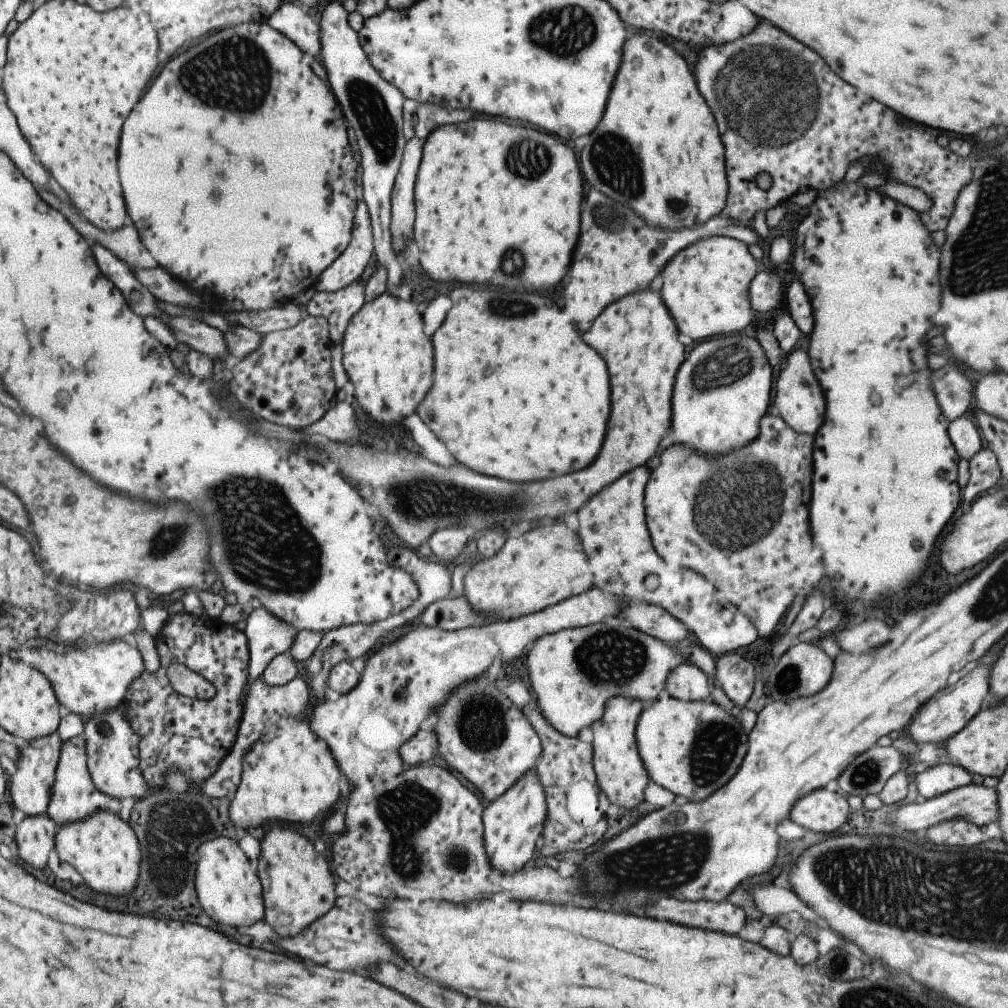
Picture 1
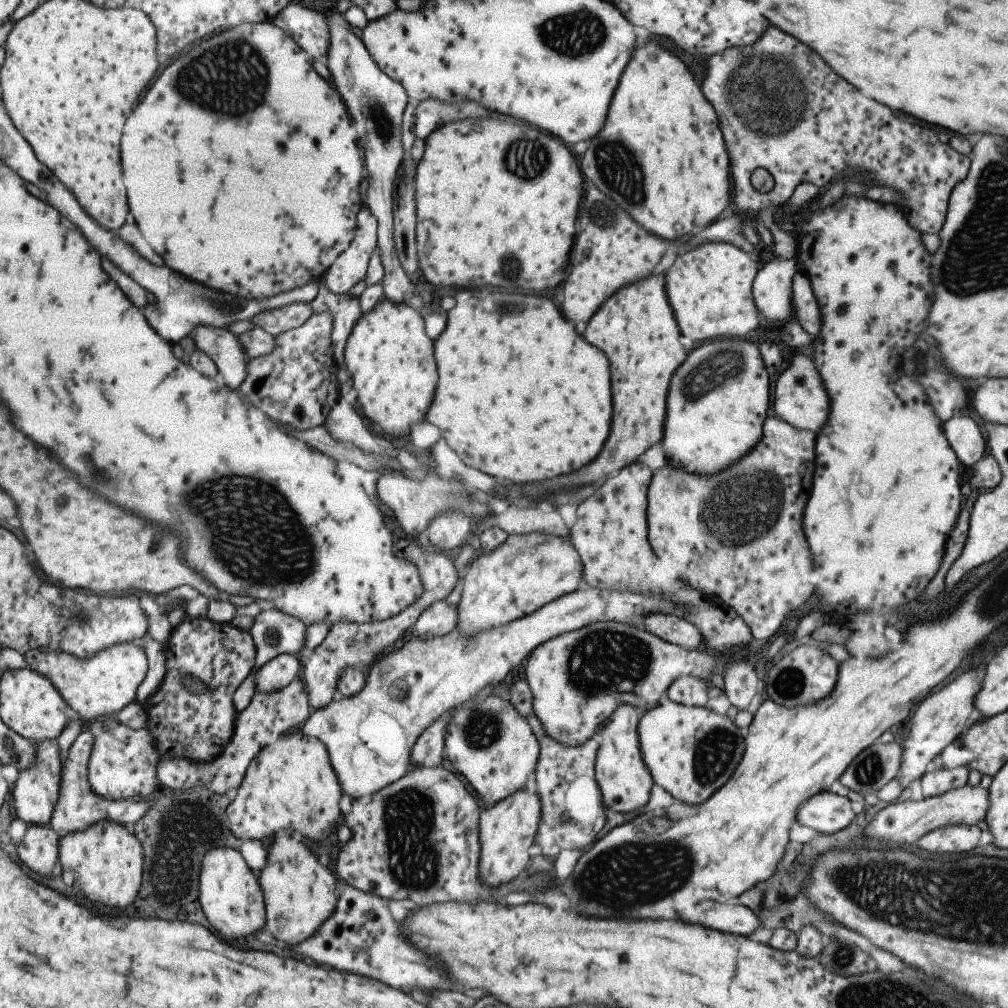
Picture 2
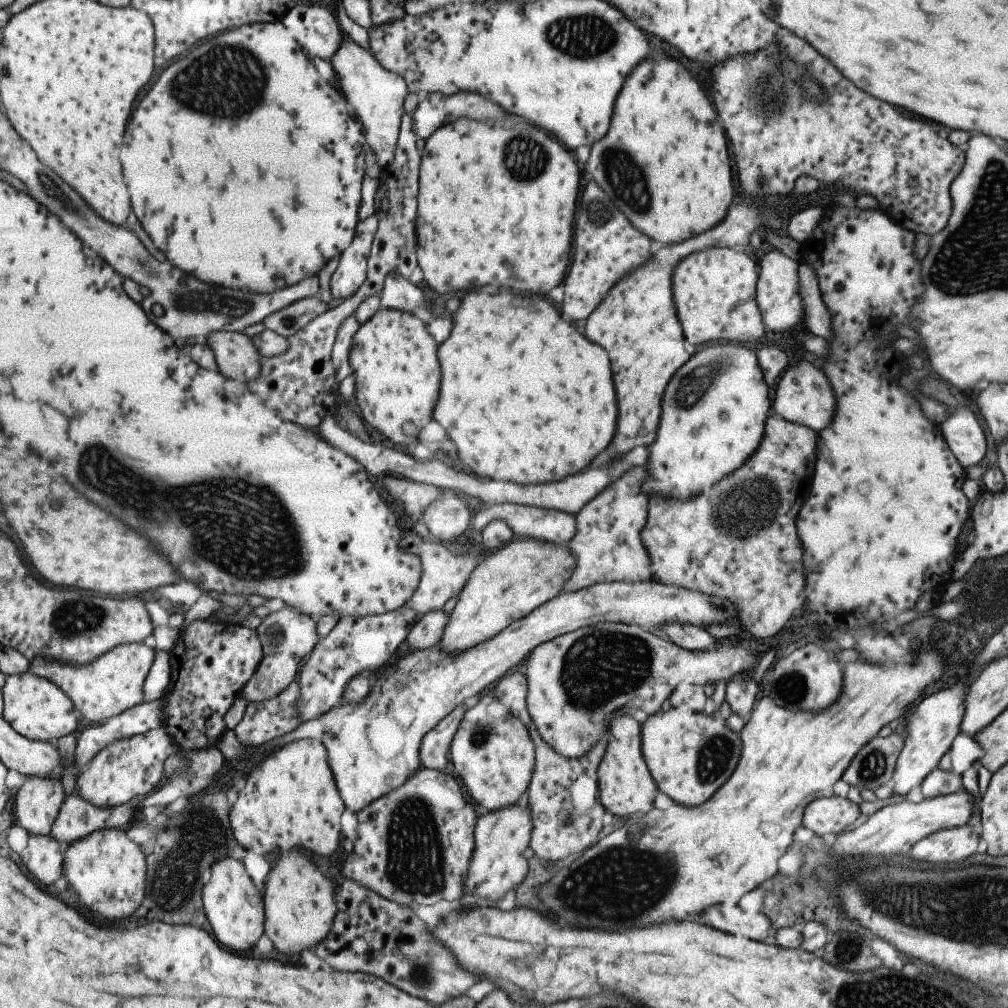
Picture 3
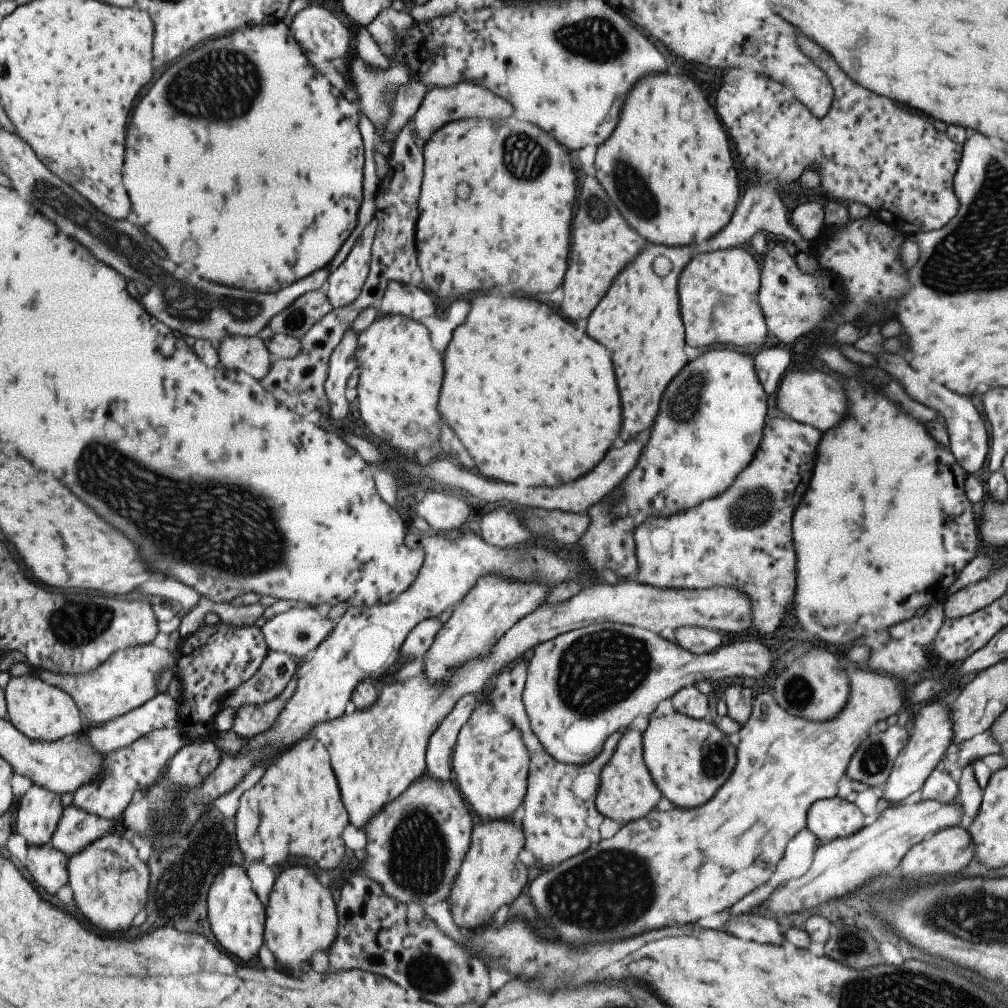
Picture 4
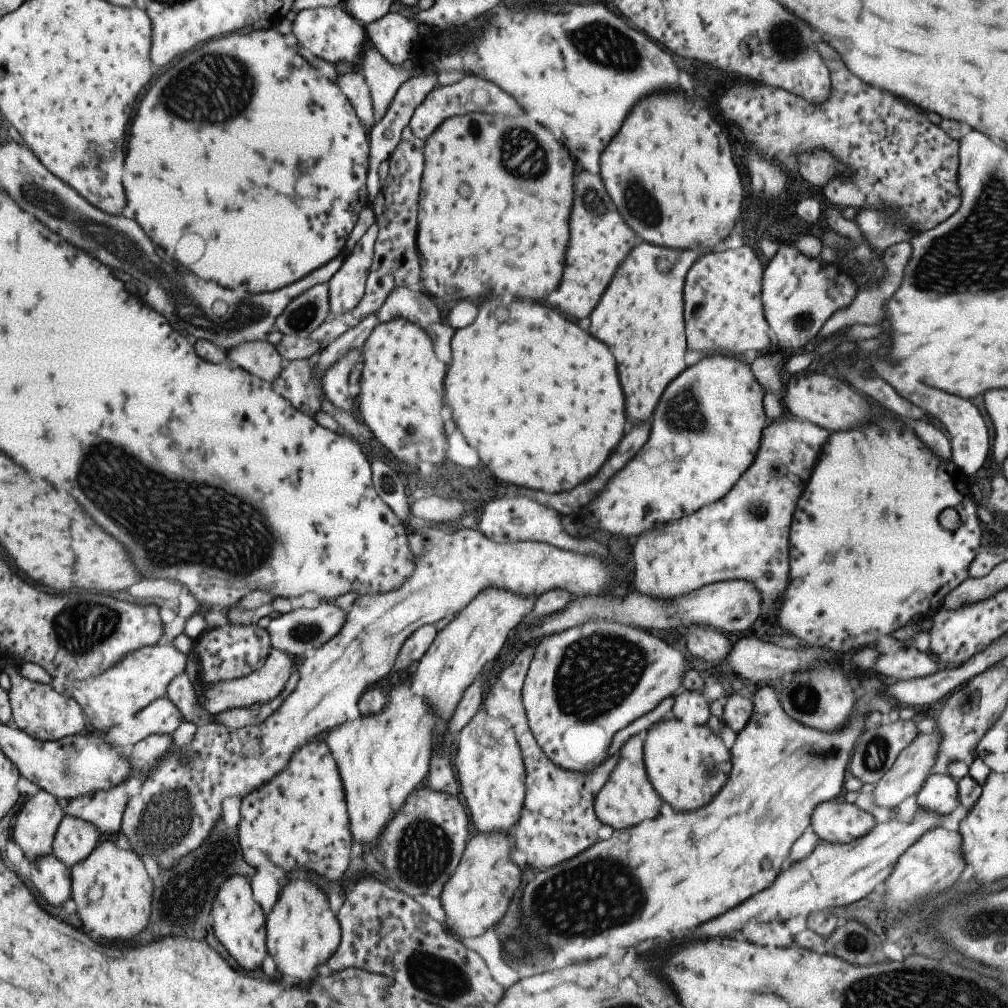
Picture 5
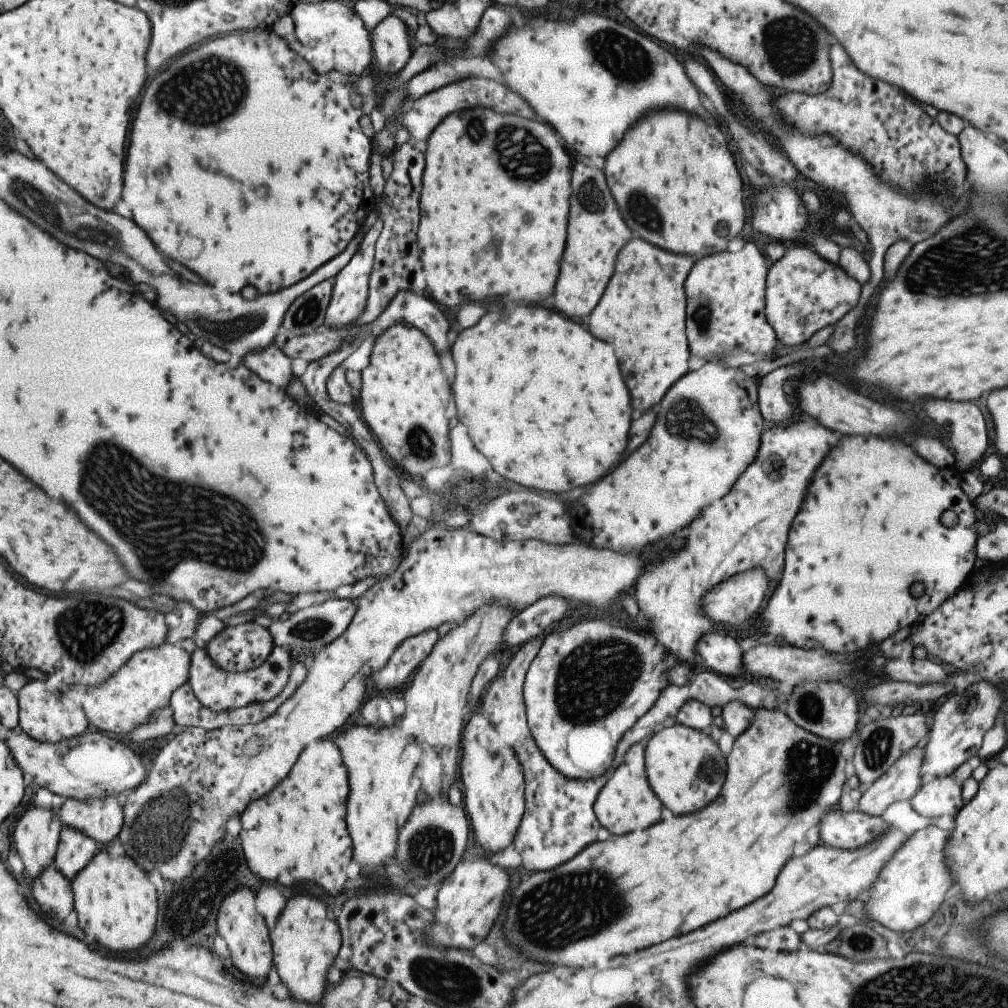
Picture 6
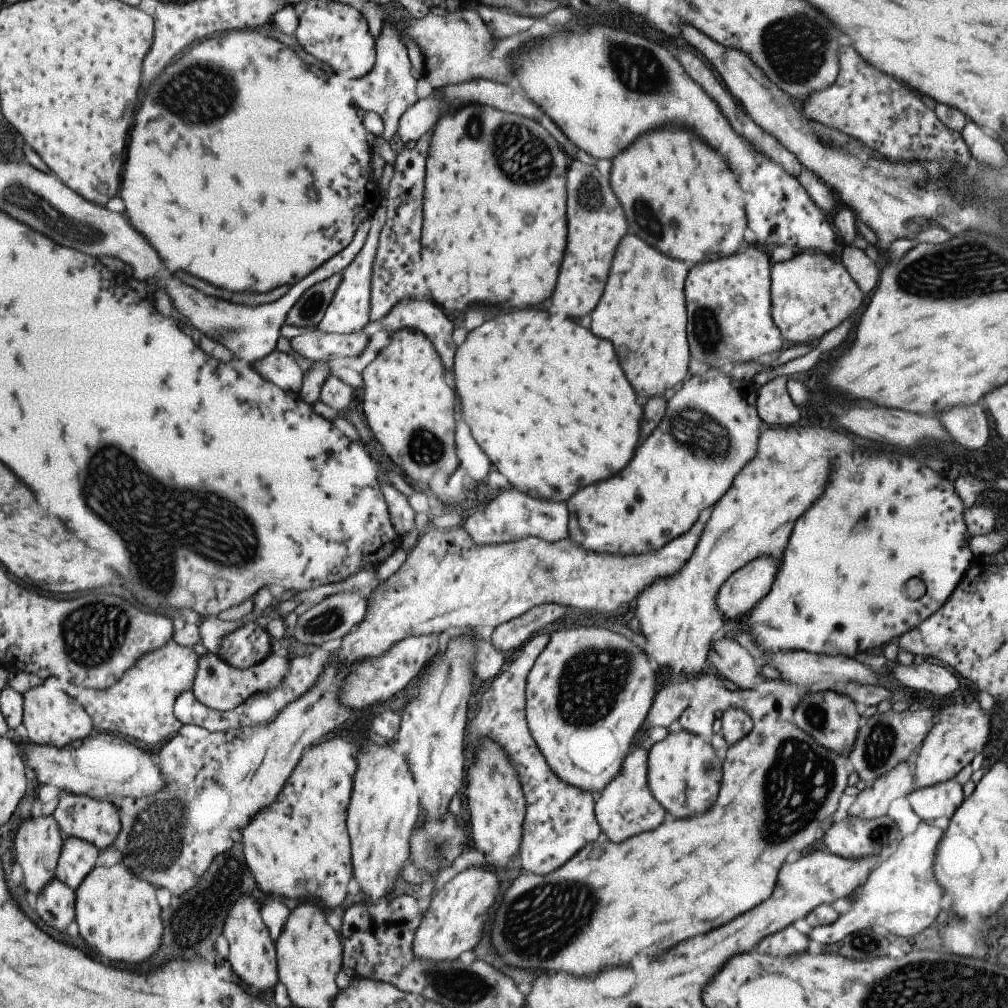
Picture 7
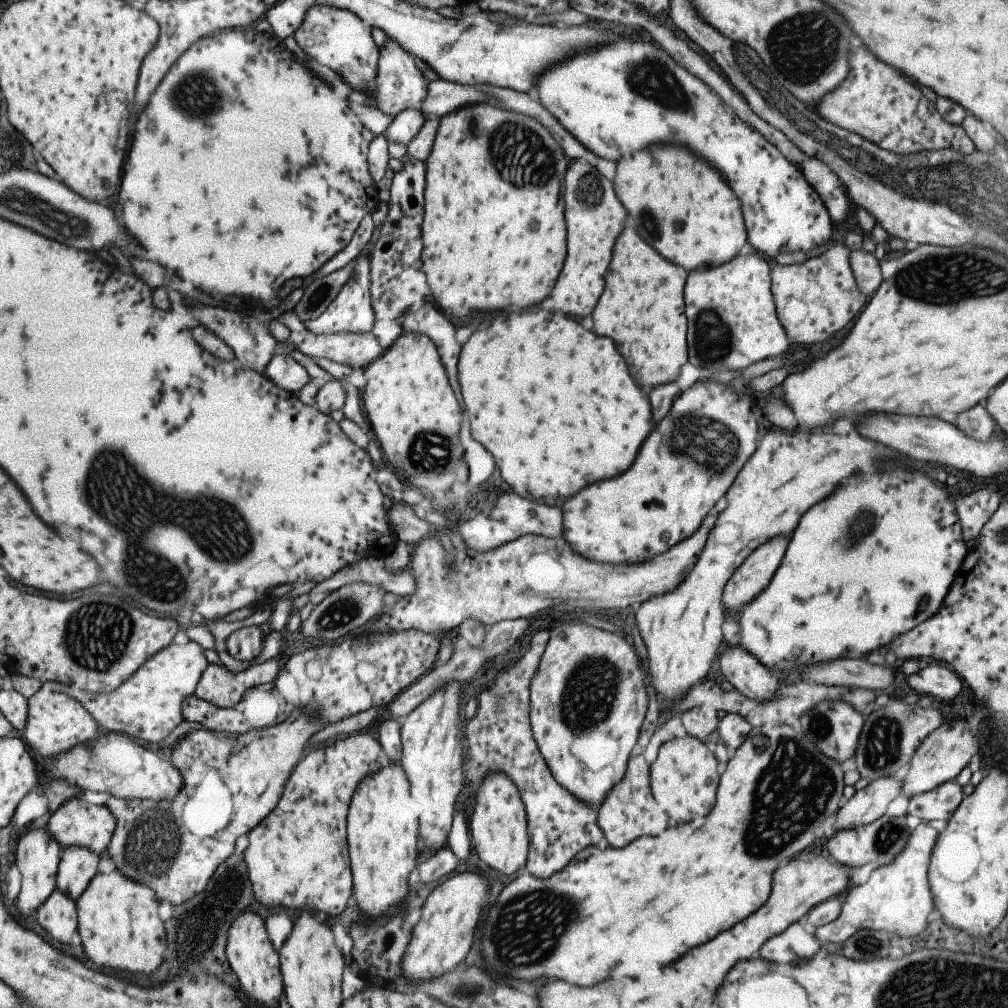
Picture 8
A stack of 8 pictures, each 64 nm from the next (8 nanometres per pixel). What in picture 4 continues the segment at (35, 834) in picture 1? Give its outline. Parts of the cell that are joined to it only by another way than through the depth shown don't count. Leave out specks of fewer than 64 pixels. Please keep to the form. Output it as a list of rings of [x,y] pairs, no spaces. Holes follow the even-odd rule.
[[[27,846],[27,854],[23,863],[35,886],[43,888],[49,895],[57,895],[59,888],[67,884],[67,860],[68,858],[51,848],[45,846]]]

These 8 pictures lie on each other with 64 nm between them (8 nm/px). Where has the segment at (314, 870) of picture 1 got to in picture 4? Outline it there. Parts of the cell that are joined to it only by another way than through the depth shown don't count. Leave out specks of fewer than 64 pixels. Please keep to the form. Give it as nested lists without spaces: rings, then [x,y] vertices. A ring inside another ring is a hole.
[[[305,866],[283,868],[269,892],[265,906],[265,932],[263,940],[271,954],[287,970],[299,970],[301,962],[307,962],[313,954],[325,954],[327,946],[335,942],[337,936],[336,908],[327,888]]]

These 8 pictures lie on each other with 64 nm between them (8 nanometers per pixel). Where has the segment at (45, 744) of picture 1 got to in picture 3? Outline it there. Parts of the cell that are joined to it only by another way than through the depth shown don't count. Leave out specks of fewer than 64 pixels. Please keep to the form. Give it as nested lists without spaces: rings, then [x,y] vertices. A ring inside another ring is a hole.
[[[27,775],[23,784],[15,790],[13,798],[16,825],[27,834],[47,836],[57,818],[63,797],[63,786],[59,779],[51,775]]]

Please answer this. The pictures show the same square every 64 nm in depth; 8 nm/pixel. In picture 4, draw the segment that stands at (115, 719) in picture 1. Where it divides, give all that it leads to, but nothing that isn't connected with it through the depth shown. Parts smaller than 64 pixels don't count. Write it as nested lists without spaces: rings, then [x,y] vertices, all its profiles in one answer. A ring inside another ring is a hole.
[[[173,727],[153,730],[153,732],[141,736],[139,740],[135,740],[125,748],[105,753],[101,776],[97,776],[95,780],[79,786],[72,794],[71,806],[79,808],[87,814],[120,823],[123,810],[132,800],[133,792],[135,790],[143,791],[145,788],[153,786],[155,780],[160,778],[165,768],[168,767],[173,754],[176,754],[177,750],[182,748],[178,729]]]

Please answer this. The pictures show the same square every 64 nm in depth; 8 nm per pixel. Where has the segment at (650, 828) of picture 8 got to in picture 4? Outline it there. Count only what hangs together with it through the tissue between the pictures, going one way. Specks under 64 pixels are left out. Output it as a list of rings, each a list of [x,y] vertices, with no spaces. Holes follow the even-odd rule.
[[[633,728],[625,729],[617,740],[617,748],[609,762],[601,768],[599,788],[594,801],[595,810],[604,818],[629,822],[647,816],[657,805],[659,790],[649,777],[649,772],[642,760],[642,734]]]

